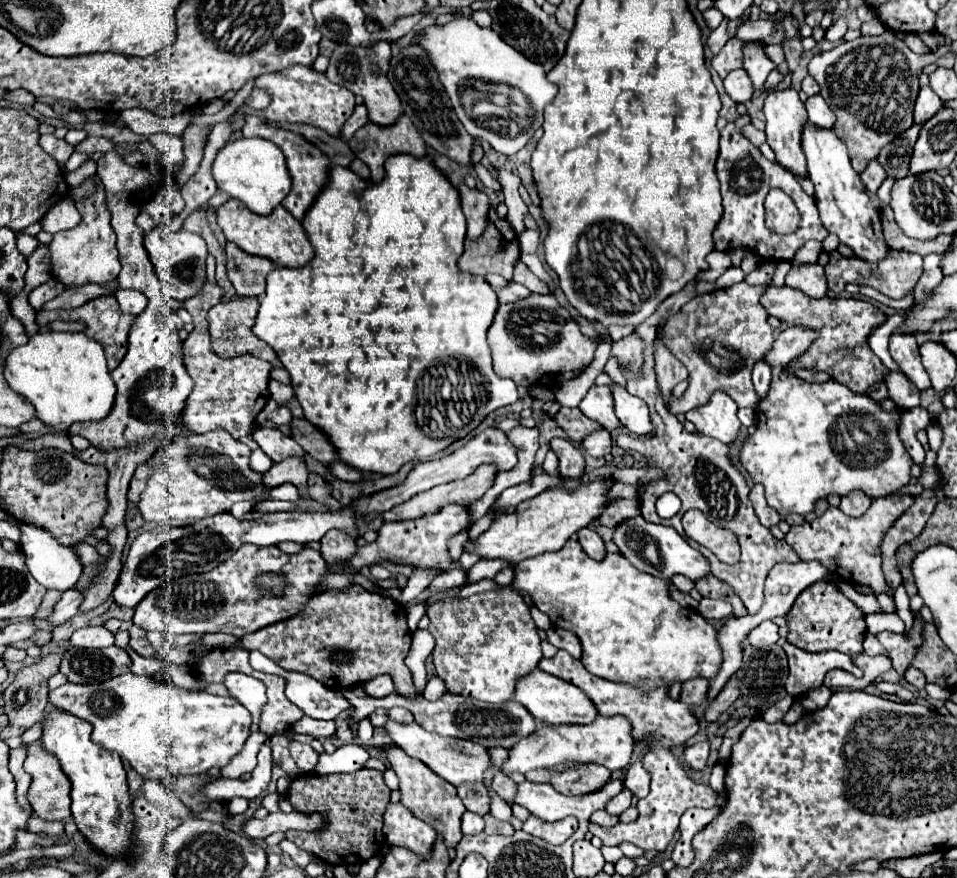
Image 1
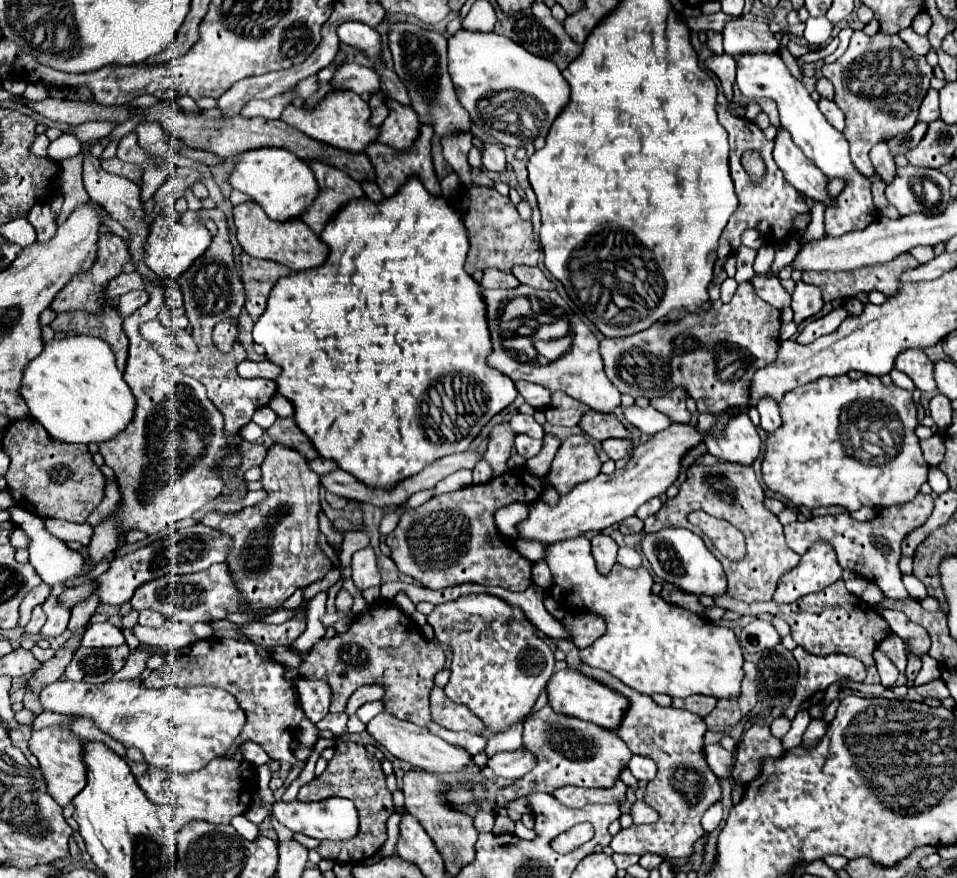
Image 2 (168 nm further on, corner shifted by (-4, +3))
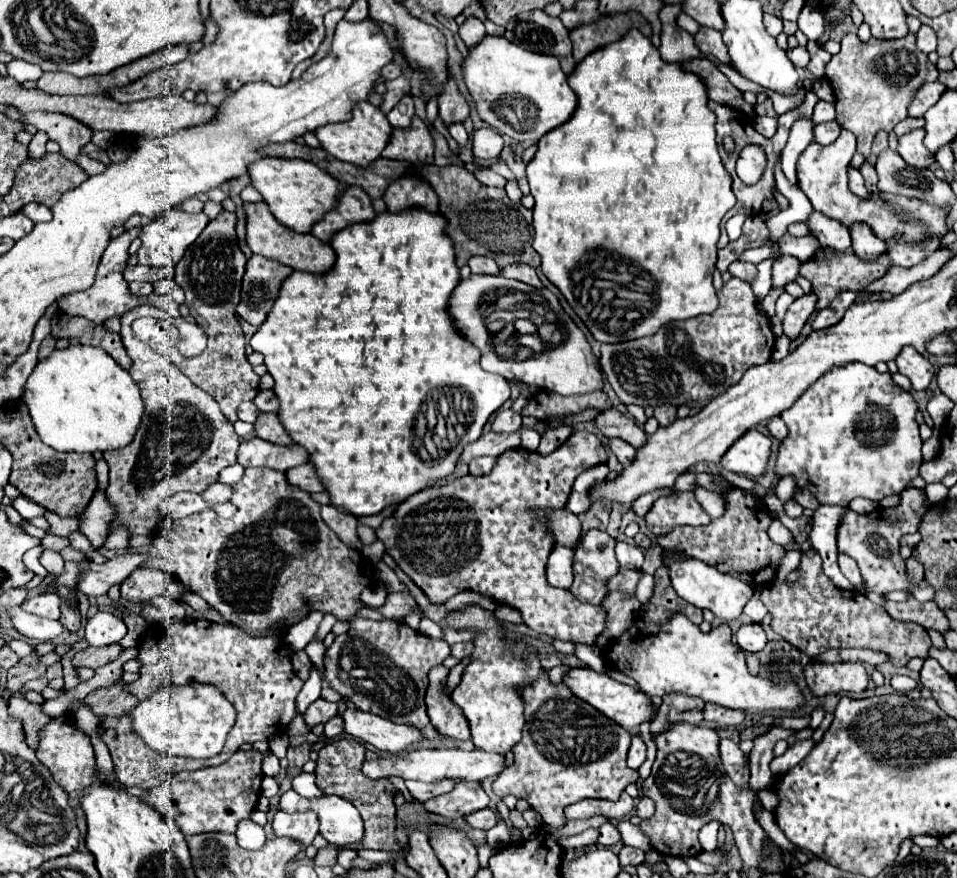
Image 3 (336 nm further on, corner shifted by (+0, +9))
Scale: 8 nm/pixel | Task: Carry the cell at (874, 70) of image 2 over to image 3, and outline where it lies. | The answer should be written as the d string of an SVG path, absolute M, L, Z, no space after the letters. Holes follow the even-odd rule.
M855 33L841 39L841 51L829 61L825 75L835 91L837 121L857 137L857 151L863 157L871 155L871 141L877 131L893 131L893 127L907 117L907 107L913 101L913 95L927 83L927 71L935 71L937 79L937 67L915 47L915 35L911 33L893 41L875 37L859 41Z

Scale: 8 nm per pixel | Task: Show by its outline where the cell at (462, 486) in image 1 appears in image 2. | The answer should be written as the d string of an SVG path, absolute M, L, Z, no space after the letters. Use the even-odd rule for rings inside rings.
M499 423L489 433L489 445L487 445L487 461L491 463L495 475L501 475L501 471L507 471L507 459L511 455L513 443L517 433L509 427L509 423Z

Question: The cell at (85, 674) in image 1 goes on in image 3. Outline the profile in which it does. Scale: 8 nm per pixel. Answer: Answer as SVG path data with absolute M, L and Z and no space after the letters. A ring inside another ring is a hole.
M107 645L107 647L87 647L83 651L77 651L73 657L73 667L91 667L99 669L111 661L115 661L121 655L123 647L117 645Z

